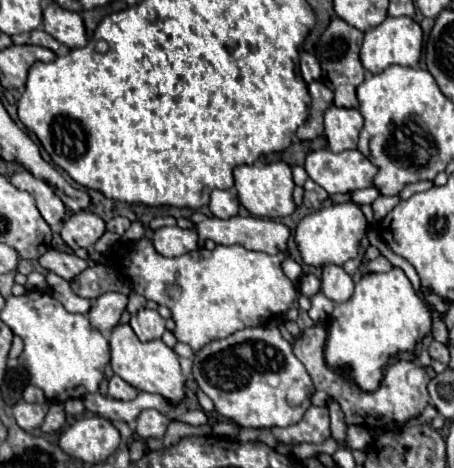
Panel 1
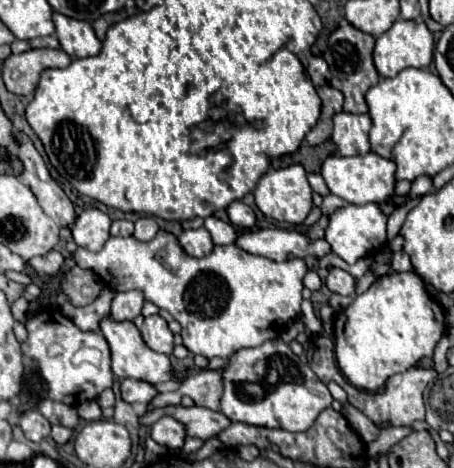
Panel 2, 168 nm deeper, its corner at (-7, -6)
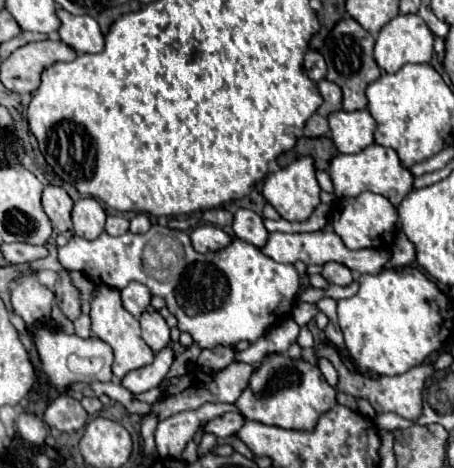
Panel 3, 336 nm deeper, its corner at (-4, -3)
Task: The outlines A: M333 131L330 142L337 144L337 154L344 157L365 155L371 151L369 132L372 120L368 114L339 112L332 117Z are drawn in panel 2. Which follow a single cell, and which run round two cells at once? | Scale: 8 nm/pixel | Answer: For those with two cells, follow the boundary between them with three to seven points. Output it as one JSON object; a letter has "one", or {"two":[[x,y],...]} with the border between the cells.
{"A":"one"}

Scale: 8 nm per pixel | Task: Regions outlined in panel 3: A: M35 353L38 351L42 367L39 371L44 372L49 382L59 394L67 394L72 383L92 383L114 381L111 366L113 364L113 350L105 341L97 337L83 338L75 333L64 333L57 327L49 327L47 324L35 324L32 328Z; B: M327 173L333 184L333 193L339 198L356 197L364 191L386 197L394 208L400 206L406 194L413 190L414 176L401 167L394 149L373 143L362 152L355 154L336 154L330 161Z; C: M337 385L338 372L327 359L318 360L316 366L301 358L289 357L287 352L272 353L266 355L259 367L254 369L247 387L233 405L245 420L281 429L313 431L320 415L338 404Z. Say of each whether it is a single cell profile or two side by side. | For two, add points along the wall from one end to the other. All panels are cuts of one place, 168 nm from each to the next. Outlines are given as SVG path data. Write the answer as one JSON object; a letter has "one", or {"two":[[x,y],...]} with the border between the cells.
{"A":"one","B":"one","C":{"two":[[317,365],[323,378],[334,388]]}}

